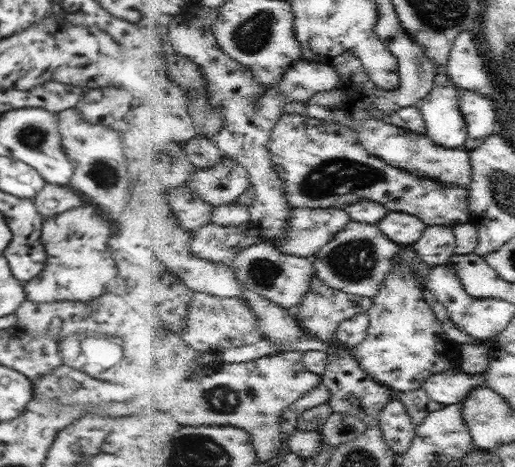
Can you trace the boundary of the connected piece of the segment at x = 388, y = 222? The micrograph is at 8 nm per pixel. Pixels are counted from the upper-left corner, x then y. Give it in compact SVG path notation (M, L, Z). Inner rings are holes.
M390 211L380 226L396 243L411 246L421 240L430 225L421 216L405 211Z

